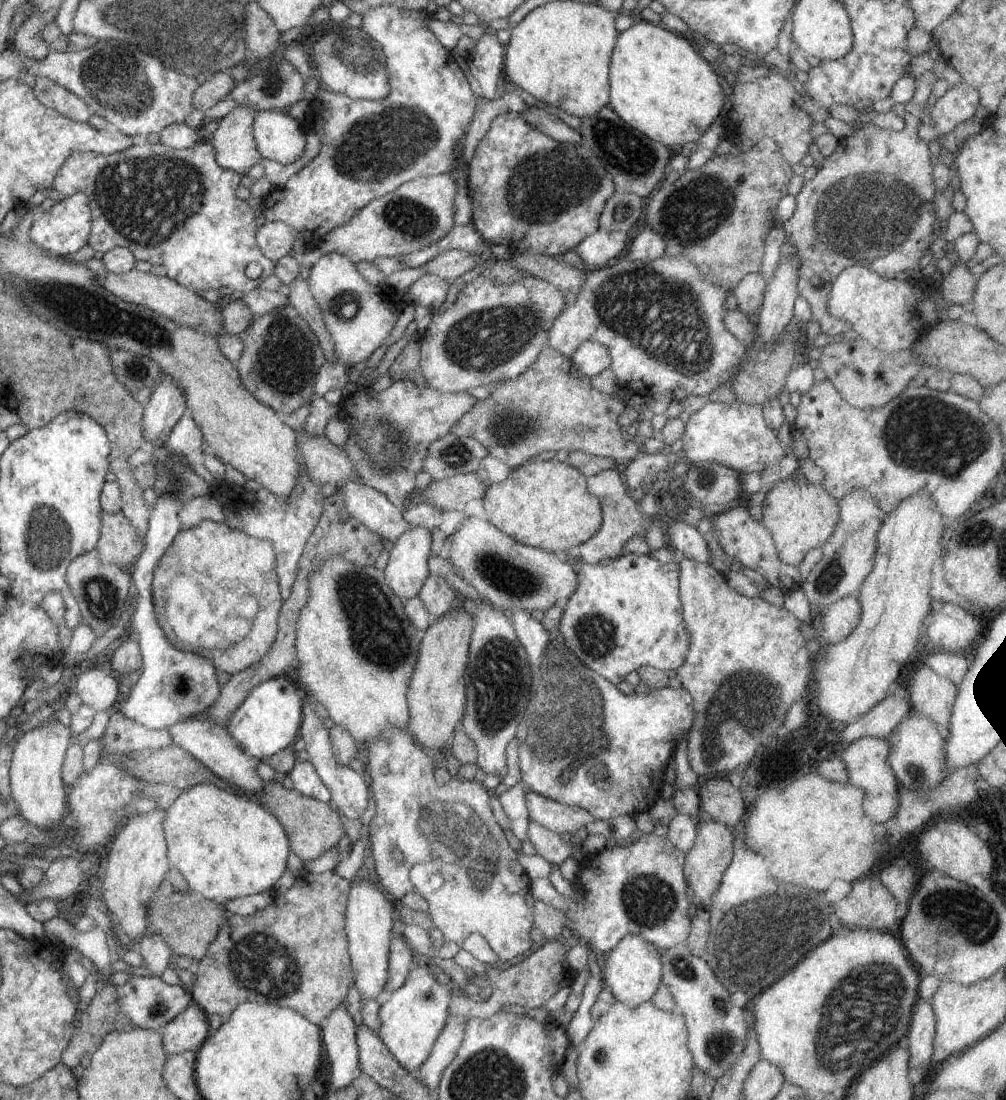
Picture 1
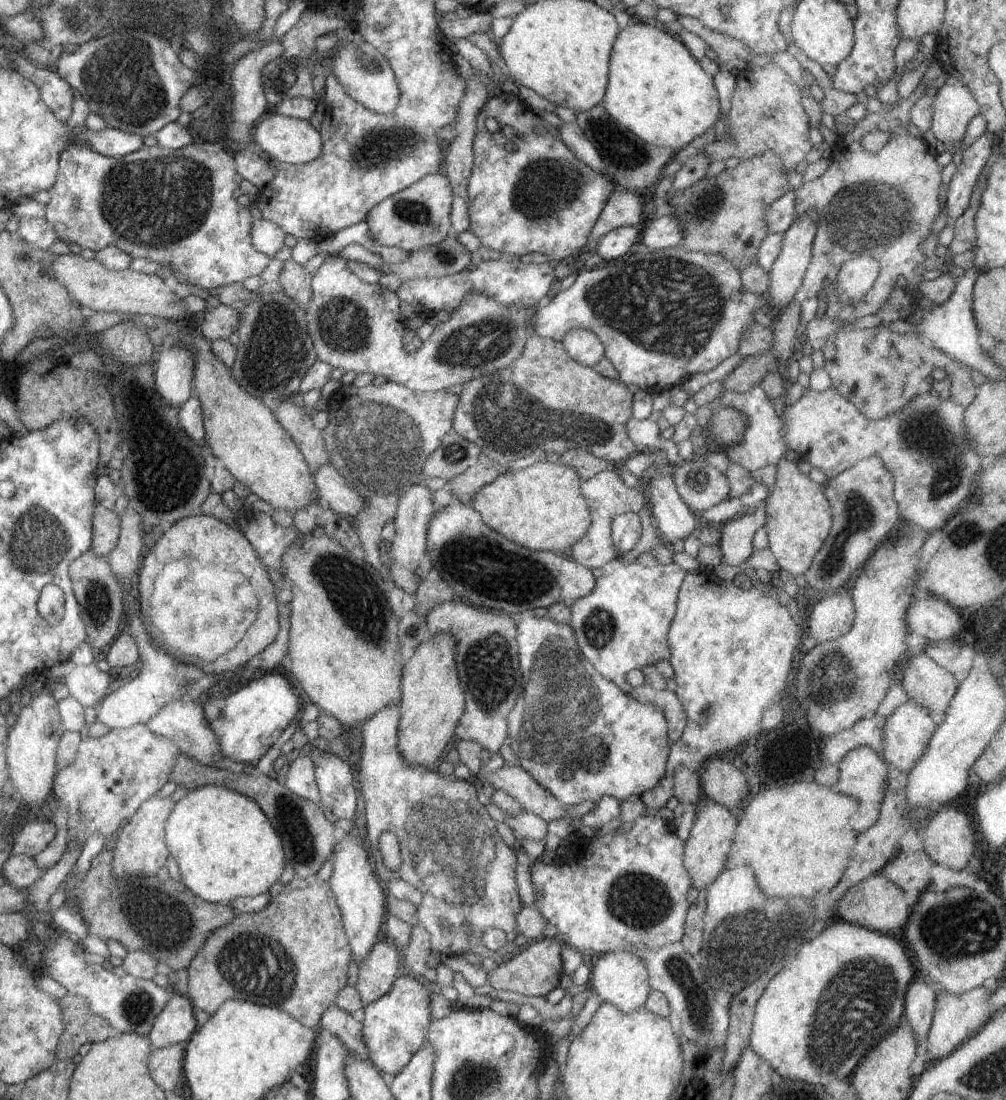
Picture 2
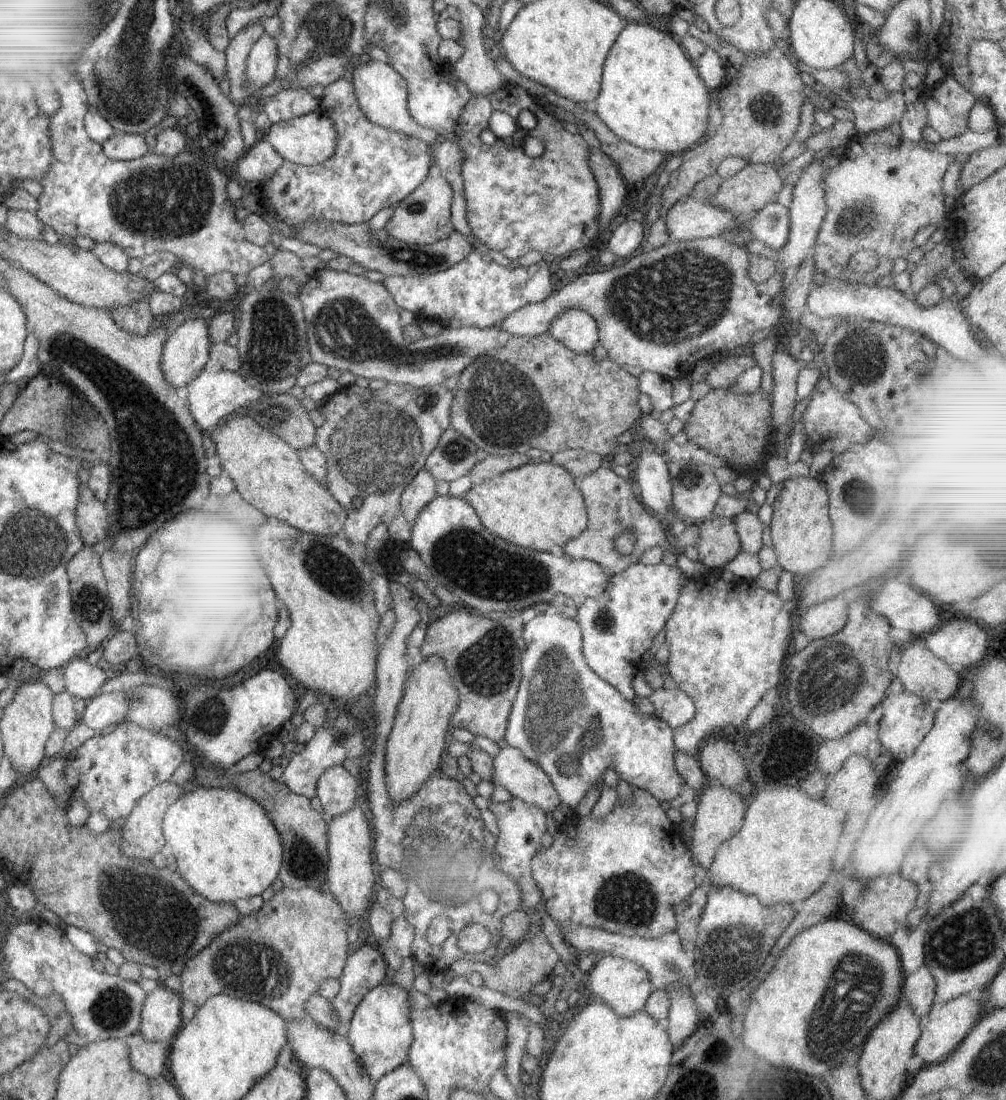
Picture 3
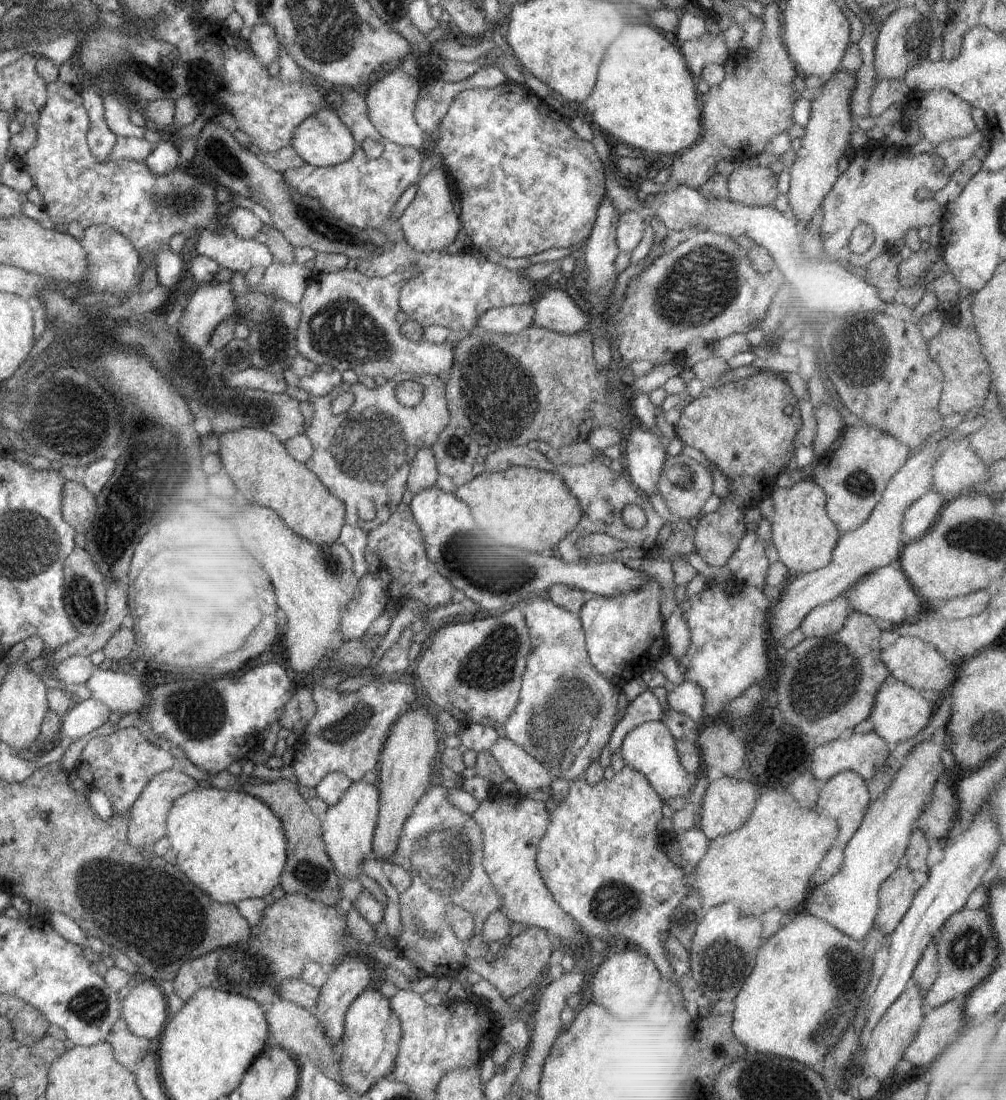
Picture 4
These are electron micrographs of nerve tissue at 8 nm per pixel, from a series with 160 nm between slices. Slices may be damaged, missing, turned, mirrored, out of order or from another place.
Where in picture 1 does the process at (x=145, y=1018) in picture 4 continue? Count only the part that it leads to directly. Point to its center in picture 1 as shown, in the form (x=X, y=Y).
(x=188, y=1032)

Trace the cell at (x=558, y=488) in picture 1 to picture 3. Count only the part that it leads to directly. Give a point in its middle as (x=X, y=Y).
(x=537, y=507)

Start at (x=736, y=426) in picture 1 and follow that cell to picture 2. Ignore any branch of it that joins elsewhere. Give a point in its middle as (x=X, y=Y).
(x=926, y=447)

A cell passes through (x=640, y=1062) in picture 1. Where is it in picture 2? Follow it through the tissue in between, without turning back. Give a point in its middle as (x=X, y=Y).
(x=621, y=1070)

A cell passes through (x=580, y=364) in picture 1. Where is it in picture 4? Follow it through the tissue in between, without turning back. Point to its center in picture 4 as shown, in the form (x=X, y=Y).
(x=556, y=311)

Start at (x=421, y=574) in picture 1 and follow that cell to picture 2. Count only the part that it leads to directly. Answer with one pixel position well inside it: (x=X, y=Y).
(x=409, y=548)

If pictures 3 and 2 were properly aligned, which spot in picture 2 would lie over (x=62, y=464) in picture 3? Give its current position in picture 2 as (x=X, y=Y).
(x=62, y=464)

